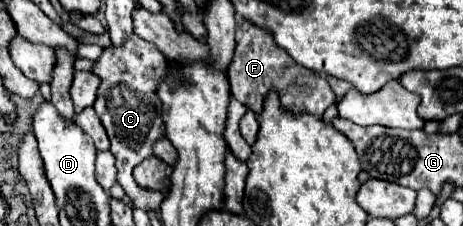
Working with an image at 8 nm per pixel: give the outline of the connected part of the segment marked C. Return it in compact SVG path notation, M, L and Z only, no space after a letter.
M131 35L121 45L111 45L103 49L101 57L95 61L91 73L95 73L101 79L101 85L97 89L97 99L93 103L95 113L99 115L107 137L111 141L111 153L115 155L115 167L117 167L117 181L123 185L125 193L131 197L135 207L141 209L159 209L163 201L161 191L141 189L135 181L131 171L141 163L143 159L153 155L153 143L159 137L165 137L165 125L161 119L161 101L155 95L155 85L159 85L161 75L165 75L167 59L159 49L143 41L137 35Z

